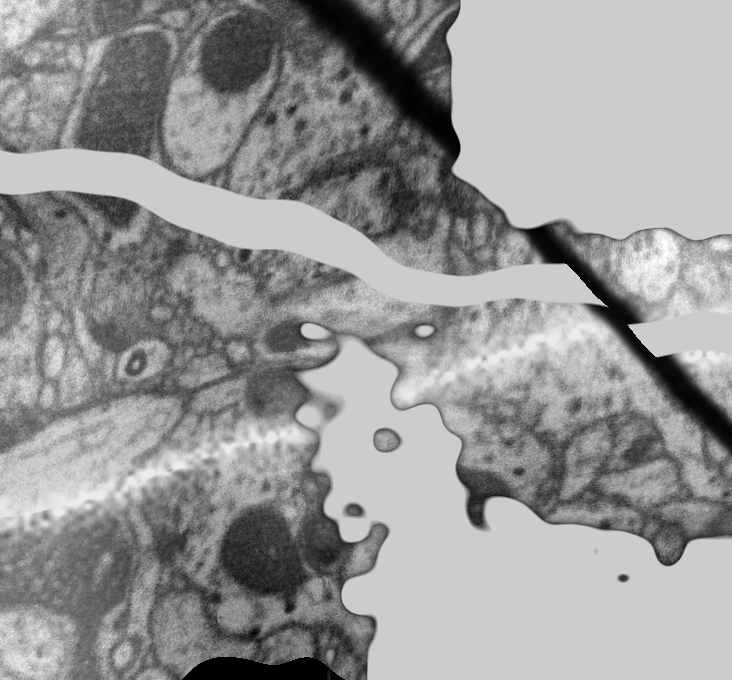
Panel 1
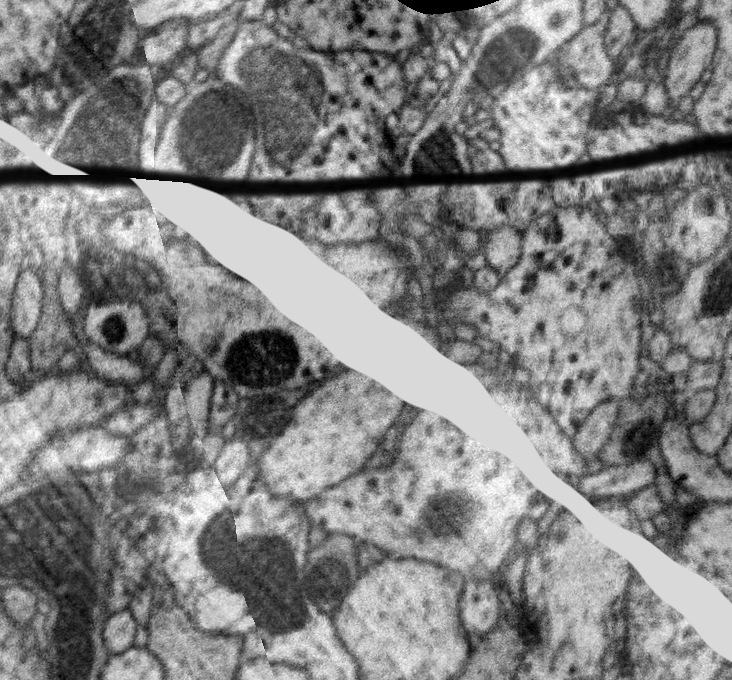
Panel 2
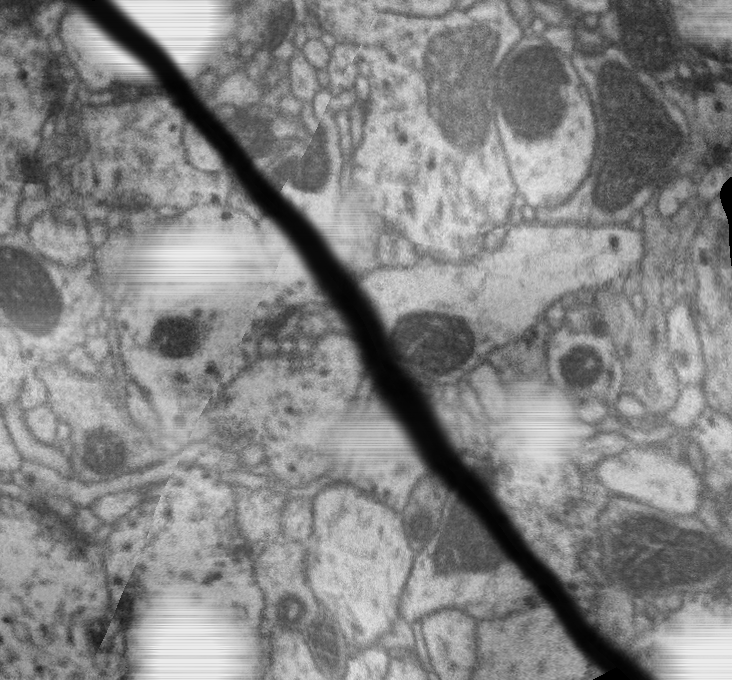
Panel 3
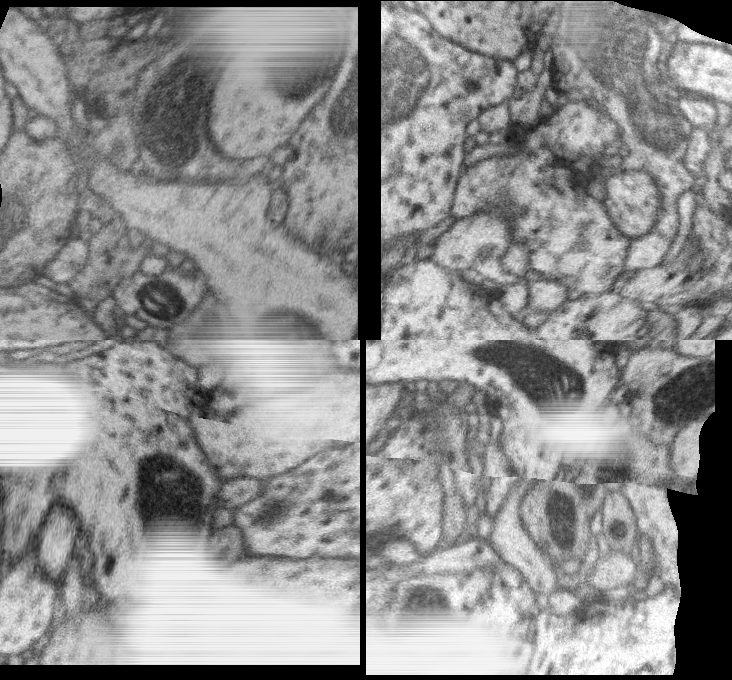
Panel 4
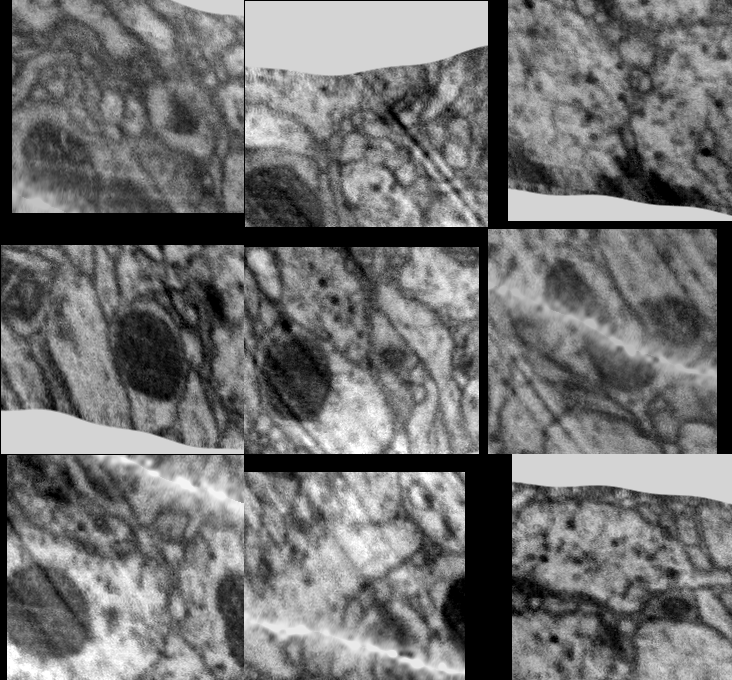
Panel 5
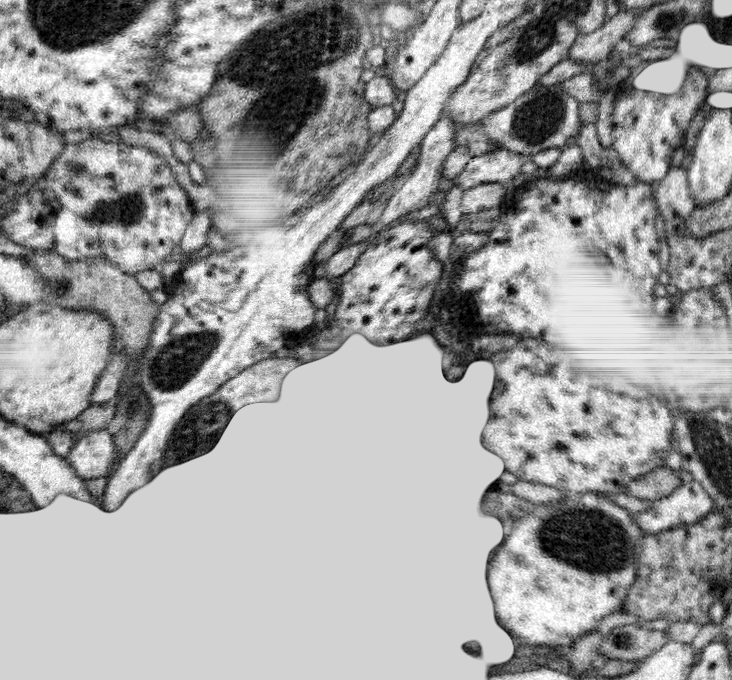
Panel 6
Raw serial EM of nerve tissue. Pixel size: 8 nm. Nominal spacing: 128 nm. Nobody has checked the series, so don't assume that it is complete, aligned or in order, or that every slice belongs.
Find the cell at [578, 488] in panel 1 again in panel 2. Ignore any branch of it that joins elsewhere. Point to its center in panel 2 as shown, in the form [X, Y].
[593, 432]

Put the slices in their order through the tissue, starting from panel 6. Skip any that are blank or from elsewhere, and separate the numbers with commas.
6, 5, 4, 3, 2, 1

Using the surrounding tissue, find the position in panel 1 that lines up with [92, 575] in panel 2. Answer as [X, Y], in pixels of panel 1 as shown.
[102, 599]

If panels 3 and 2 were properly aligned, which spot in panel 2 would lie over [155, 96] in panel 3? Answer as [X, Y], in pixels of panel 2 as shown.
[615, 128]

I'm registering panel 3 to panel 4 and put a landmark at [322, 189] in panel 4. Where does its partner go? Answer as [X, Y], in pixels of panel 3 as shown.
[459, 213]

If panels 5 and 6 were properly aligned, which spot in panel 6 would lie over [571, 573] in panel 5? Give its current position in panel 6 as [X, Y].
[352, 287]

